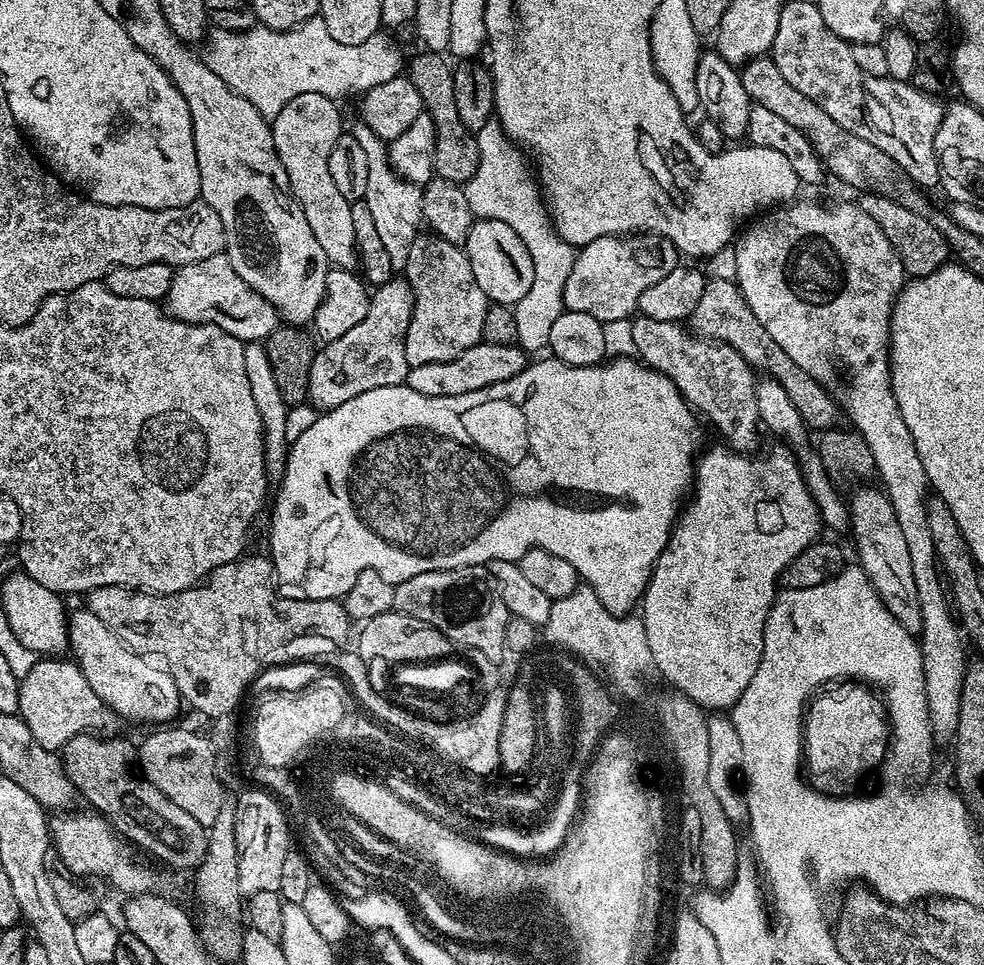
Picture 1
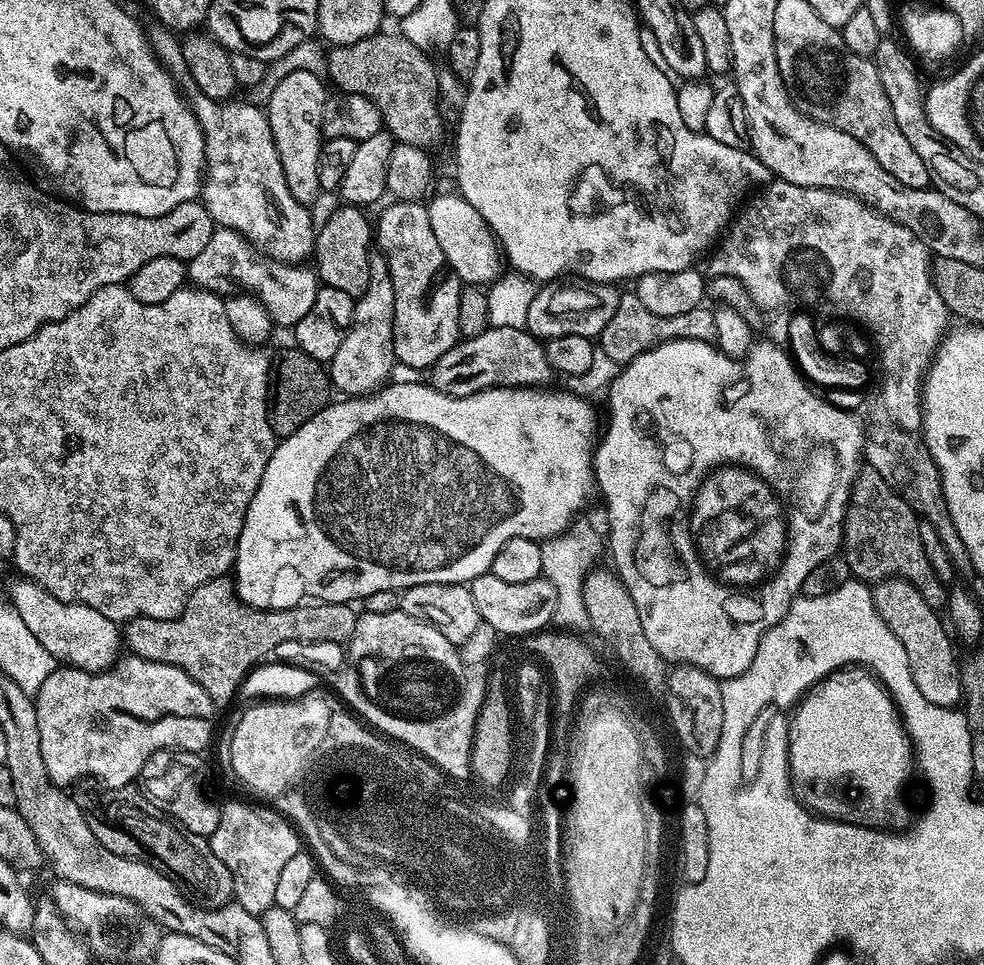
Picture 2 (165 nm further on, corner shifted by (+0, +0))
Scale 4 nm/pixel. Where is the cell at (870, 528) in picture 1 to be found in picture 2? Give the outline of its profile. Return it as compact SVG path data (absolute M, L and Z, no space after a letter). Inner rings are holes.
M890 576L879 581L872 588L872 601L890 634L902 642L902 650L906 650L906 658L910 658L910 674L914 678L914 686L918 686L922 698L926 698L926 702L934 702L934 706L956 708L959 700L960 703L962 700L962 668L959 663L956 665L957 645L941 613L932 608L930 602L926 602L926 598L911 581L900 576Z

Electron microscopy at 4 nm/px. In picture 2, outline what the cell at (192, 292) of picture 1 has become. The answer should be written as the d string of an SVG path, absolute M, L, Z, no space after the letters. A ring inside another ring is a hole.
M217 227L212 233L210 242L199 252L194 259L187 261L188 280L195 287L206 291L219 293L220 288L227 284L237 284L237 289L257 297L264 309L270 314L273 325L288 324L295 326L306 313L310 306L314 306L314 298L318 287L318 276L311 267L291 266L279 262L265 262L255 258L253 249L244 237L229 228ZM264 263L264 264L263 264ZM312 271L312 272L311 272ZM276 284L280 288L276 288Z

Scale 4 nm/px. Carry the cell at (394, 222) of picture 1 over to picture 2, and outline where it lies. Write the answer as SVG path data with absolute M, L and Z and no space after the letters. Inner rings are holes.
M369 251L368 261L370 282L366 290L355 297L352 325L346 338L342 338L342 346L338 346L338 354L334 354L330 362L333 389L348 398L367 396L377 391L389 379L387 376L392 372L392 364L397 363L394 354L394 282L383 252Z

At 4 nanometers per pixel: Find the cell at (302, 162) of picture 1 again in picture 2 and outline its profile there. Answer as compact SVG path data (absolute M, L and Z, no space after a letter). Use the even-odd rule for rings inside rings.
M304 68L281 76L275 81L277 84L266 103L266 115L274 134L278 158L282 162L282 174L286 174L286 186L290 186L290 194L294 194L296 201L305 206L312 206L322 196L318 182L318 162L326 139L324 107L330 92L324 89L318 77L316 72L308 72Z

